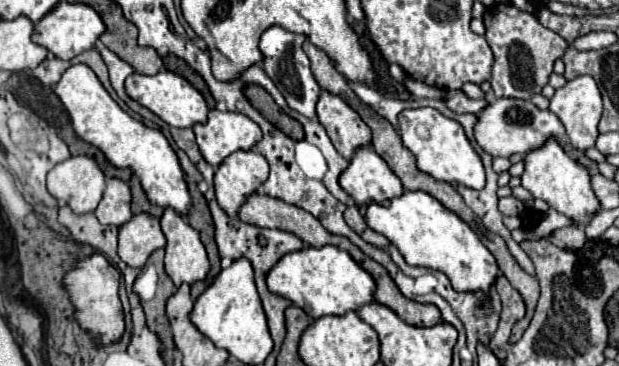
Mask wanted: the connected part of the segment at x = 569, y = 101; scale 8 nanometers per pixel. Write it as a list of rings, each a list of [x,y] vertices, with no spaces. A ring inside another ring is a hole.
[[[578,76],[578,78],[570,80],[566,86],[558,88],[550,100],[550,110],[564,124],[568,142],[574,150],[586,150],[586,148],[594,146],[594,142],[598,138],[598,120],[602,114],[602,96],[600,96],[600,90],[598,90],[594,78]]]

